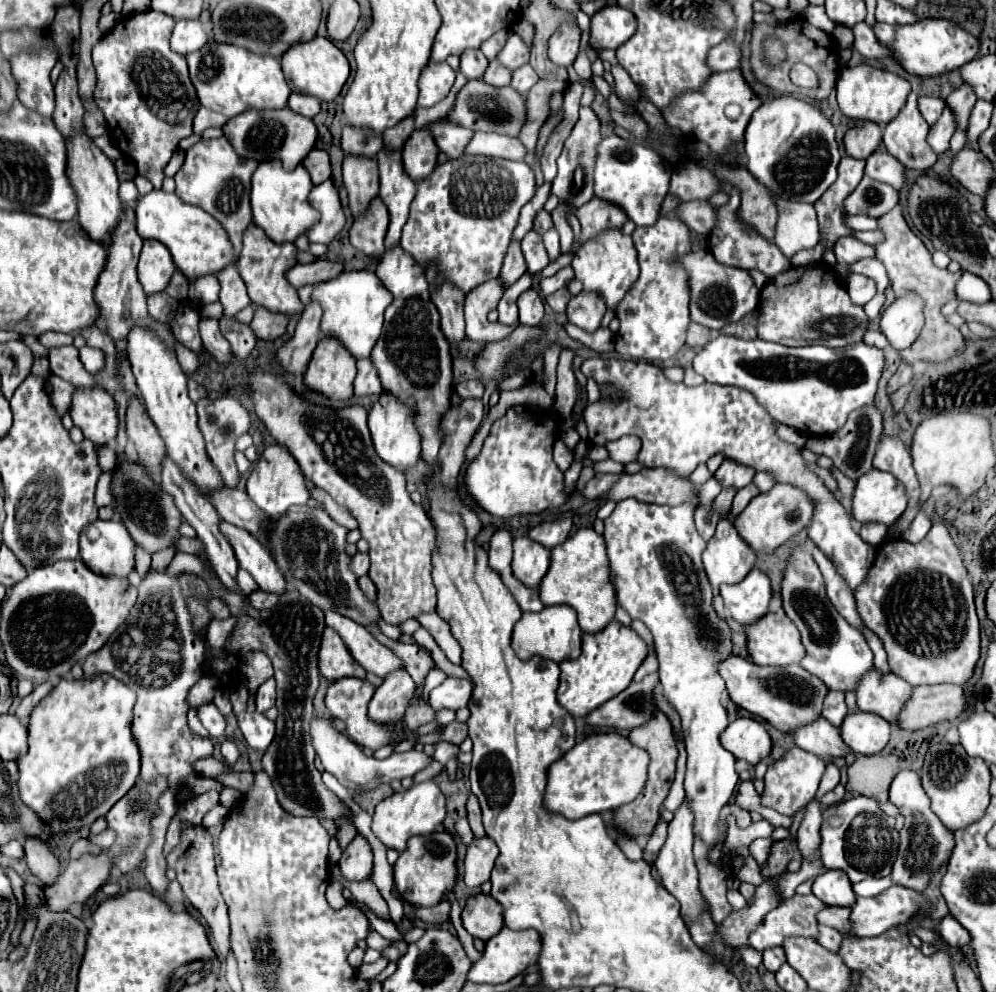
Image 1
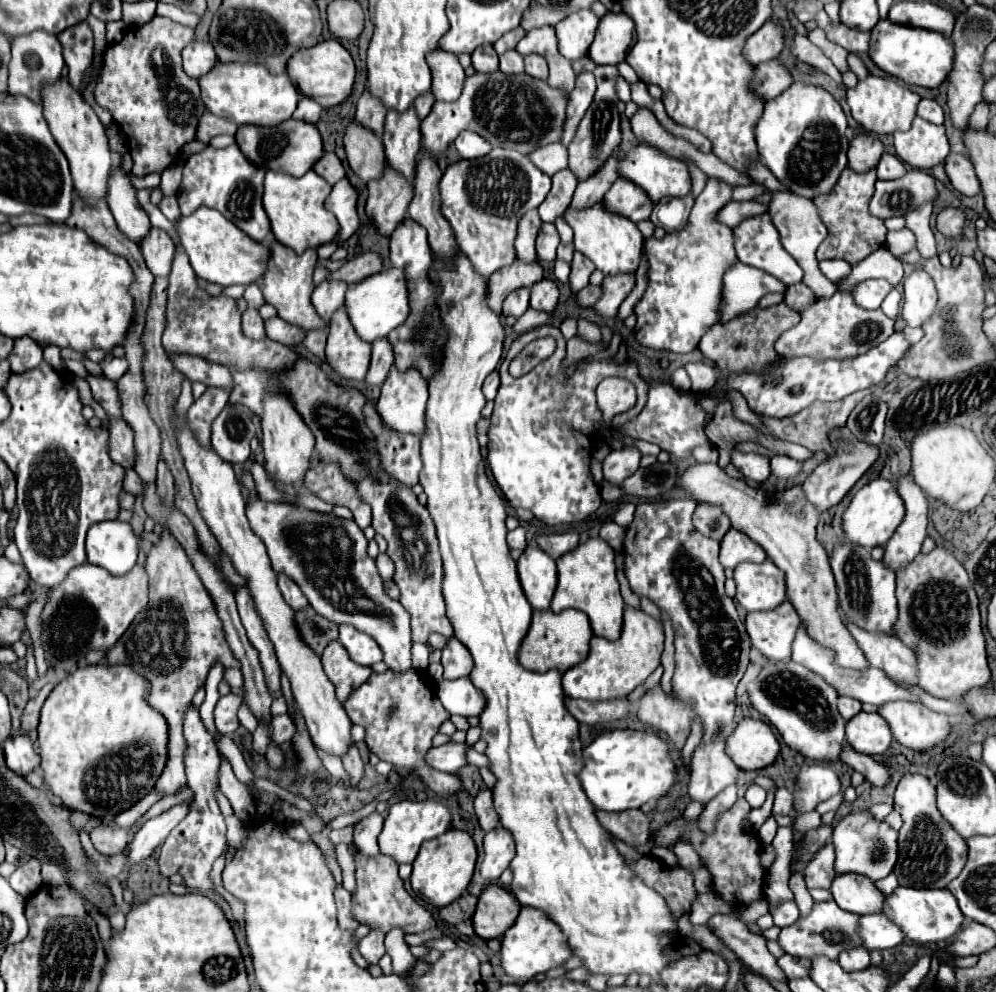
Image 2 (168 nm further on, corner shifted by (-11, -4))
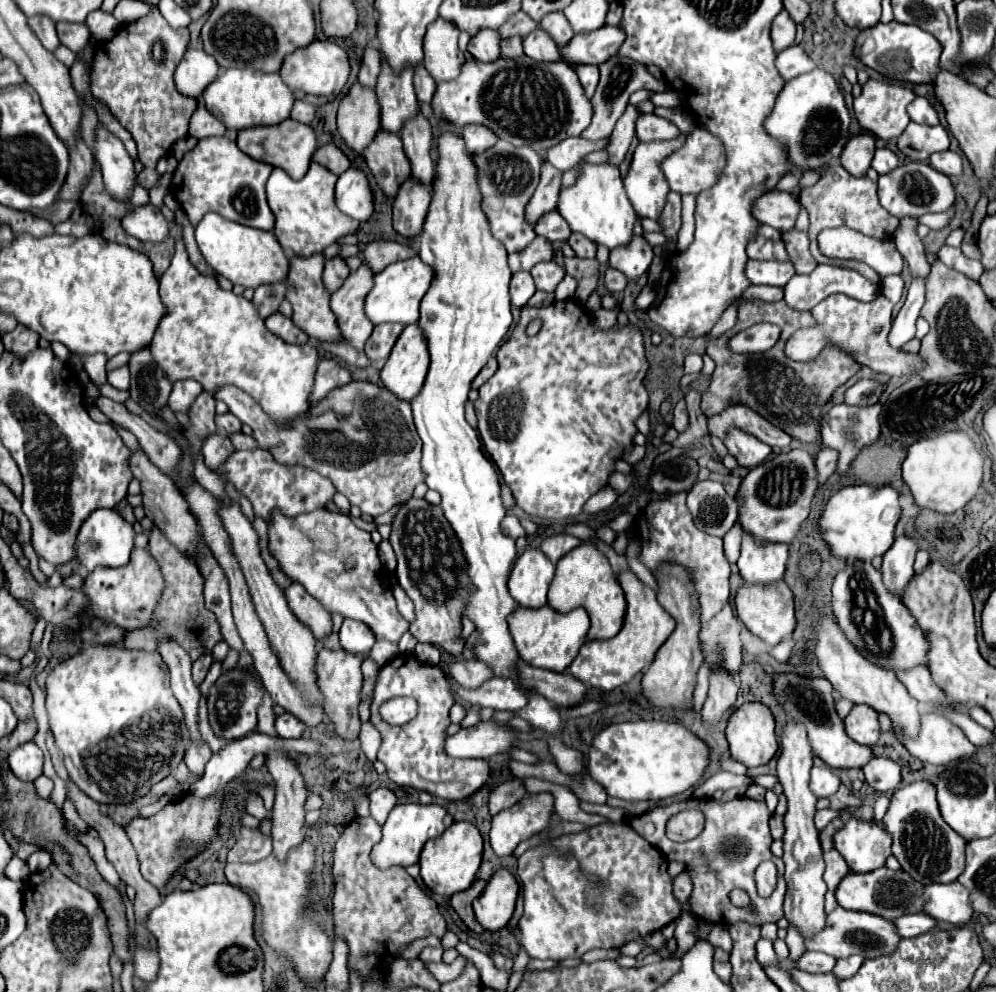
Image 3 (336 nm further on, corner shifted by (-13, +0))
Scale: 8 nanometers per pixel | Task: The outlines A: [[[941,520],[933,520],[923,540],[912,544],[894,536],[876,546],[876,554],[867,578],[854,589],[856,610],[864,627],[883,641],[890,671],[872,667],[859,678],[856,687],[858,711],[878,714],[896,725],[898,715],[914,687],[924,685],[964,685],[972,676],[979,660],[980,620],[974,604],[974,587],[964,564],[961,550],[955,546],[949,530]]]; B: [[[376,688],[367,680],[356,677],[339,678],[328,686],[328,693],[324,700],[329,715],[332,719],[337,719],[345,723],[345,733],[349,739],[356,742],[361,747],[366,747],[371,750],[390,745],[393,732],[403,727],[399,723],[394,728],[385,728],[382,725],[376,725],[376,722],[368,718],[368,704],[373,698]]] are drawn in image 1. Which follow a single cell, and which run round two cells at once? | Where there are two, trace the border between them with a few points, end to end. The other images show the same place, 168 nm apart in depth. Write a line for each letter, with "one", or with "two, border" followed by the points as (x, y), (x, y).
A: two, border (889, 671), (905, 679), (913, 687)
B: one

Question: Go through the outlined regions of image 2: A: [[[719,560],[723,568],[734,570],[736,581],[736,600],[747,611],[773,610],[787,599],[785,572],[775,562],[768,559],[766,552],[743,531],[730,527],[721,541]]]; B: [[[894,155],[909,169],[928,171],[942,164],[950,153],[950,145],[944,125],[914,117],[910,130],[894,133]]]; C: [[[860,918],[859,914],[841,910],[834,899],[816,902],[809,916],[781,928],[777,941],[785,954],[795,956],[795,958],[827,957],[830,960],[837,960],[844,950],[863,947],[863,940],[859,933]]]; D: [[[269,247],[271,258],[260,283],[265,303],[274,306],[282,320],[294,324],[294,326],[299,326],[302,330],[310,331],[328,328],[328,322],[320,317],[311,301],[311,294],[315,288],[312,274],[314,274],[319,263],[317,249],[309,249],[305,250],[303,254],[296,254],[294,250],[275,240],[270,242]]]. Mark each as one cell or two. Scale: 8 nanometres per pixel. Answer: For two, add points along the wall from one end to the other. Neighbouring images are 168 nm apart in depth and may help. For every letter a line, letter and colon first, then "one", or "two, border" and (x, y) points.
A: two, border (767, 557), (758, 562), (741, 561), (733, 569)
B: one
C: one
D: one

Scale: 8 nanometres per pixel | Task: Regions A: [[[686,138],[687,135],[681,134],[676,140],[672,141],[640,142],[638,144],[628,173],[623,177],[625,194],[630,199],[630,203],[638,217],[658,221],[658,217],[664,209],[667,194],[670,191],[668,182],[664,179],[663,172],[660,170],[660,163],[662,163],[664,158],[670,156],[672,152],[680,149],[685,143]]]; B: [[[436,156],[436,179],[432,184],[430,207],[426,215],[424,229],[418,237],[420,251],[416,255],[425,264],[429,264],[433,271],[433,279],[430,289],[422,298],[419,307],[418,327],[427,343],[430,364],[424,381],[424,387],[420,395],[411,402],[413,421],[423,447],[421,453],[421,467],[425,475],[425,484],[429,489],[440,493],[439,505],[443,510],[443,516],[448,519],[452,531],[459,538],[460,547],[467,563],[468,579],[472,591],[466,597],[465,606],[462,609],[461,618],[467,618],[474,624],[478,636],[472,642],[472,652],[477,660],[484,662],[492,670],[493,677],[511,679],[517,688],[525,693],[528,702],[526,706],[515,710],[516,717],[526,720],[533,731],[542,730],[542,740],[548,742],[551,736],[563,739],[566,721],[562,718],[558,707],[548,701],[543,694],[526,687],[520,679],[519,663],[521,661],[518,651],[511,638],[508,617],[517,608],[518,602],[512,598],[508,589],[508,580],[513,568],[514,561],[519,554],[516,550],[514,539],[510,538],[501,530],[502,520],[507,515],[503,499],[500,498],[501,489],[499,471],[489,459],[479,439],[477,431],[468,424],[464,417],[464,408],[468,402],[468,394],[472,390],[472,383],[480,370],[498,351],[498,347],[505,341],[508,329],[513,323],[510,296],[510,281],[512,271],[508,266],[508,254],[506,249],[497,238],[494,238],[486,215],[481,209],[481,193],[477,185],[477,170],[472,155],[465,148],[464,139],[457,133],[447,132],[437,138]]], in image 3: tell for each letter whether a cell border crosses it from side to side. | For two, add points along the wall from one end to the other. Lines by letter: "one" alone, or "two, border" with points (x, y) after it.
A: one
B: one

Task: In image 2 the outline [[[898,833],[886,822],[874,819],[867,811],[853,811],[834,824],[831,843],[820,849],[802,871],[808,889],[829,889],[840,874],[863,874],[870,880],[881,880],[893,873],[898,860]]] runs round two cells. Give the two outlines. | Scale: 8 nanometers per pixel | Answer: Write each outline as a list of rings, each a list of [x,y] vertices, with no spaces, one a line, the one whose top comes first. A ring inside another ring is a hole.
[[[853,811],[834,824],[831,843],[835,849],[835,870],[840,874],[863,874],[870,880],[881,880],[893,873],[898,860],[898,833],[886,822],[874,819],[867,811]]]
[[[832,843],[827,844],[814,855],[802,871],[808,889],[829,889],[837,876],[835,870],[835,849]]]

